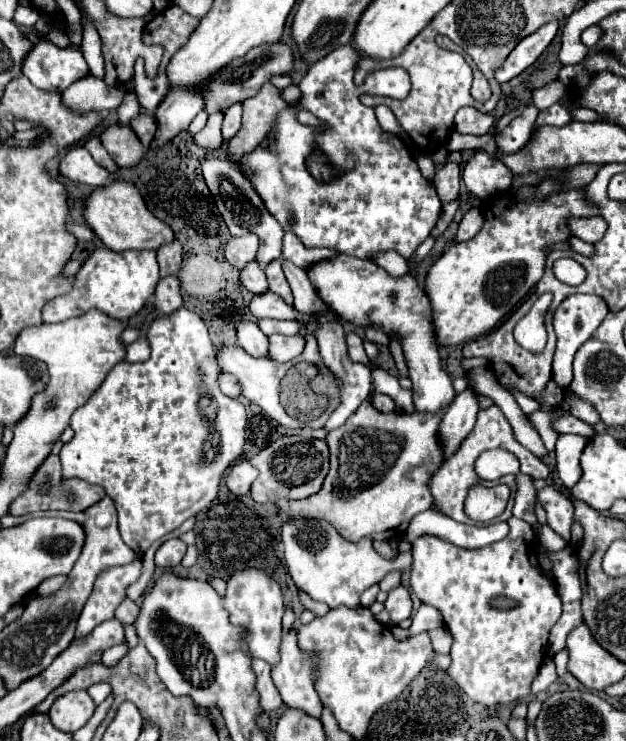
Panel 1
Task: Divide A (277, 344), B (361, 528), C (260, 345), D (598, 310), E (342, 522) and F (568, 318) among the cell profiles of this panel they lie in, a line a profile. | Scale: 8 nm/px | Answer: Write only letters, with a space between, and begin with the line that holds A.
A
B E
C
D F

